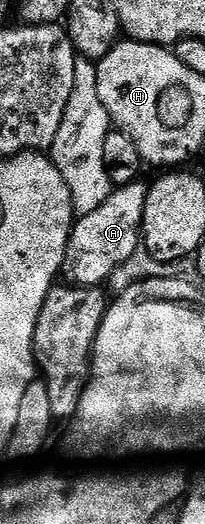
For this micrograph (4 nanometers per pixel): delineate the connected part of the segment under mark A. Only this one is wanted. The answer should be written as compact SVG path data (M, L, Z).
M137 180L117 186L111 196L94 212L81 214L75 219L68 251L64 257L63 273L67 281L78 286L100 286L116 269L127 267L137 257L142 246L144 205L148 186Z

